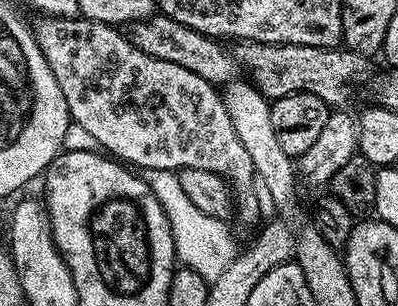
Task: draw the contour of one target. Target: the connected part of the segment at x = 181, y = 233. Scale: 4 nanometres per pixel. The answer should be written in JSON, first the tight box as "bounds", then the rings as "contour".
{"bounds":[144,168,240,282],"contour":[[[147,168],[144,179],[152,194],[156,194],[156,202],[160,202],[160,210],[164,210],[168,218],[177,263],[181,267],[196,270],[196,274],[200,274],[208,282],[220,277],[240,252],[240,245],[238,246],[233,234],[230,233],[231,225],[220,218],[212,218],[212,214],[204,214],[204,210],[197,208],[188,199],[187,192],[180,187],[177,172]]]}

